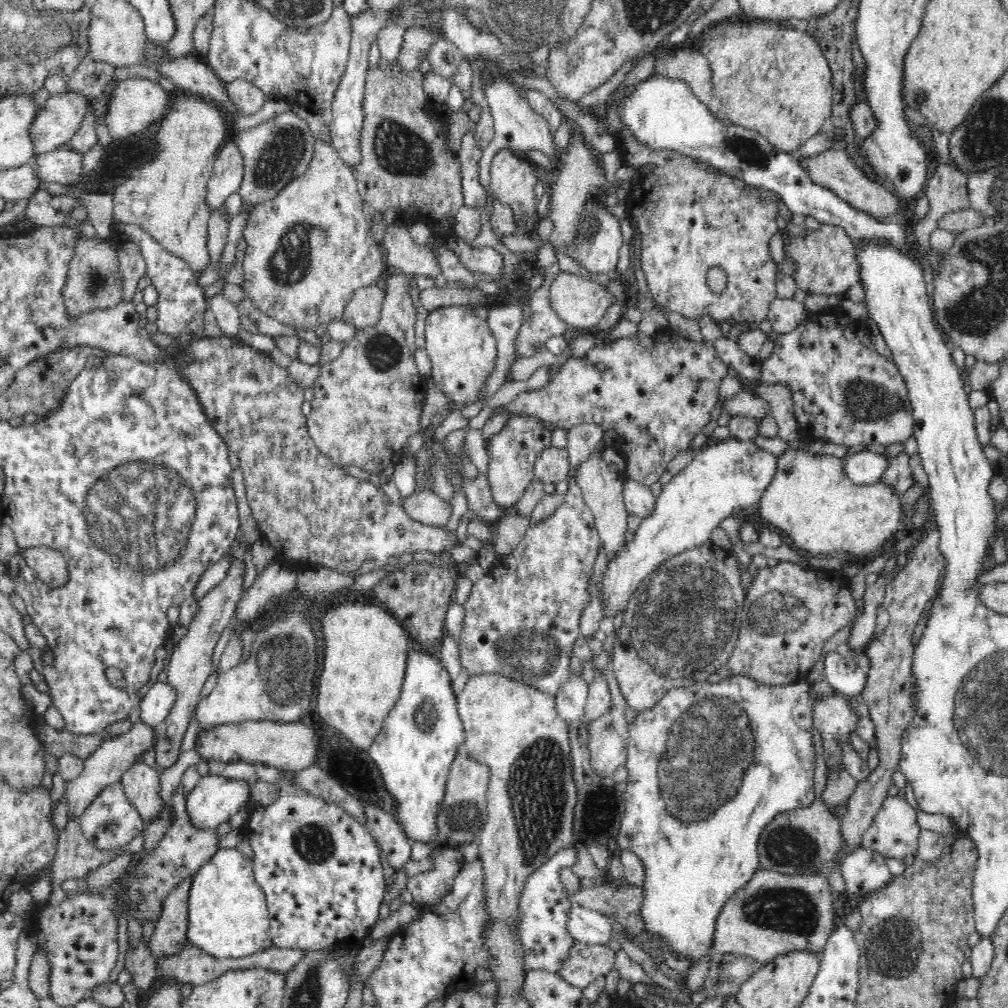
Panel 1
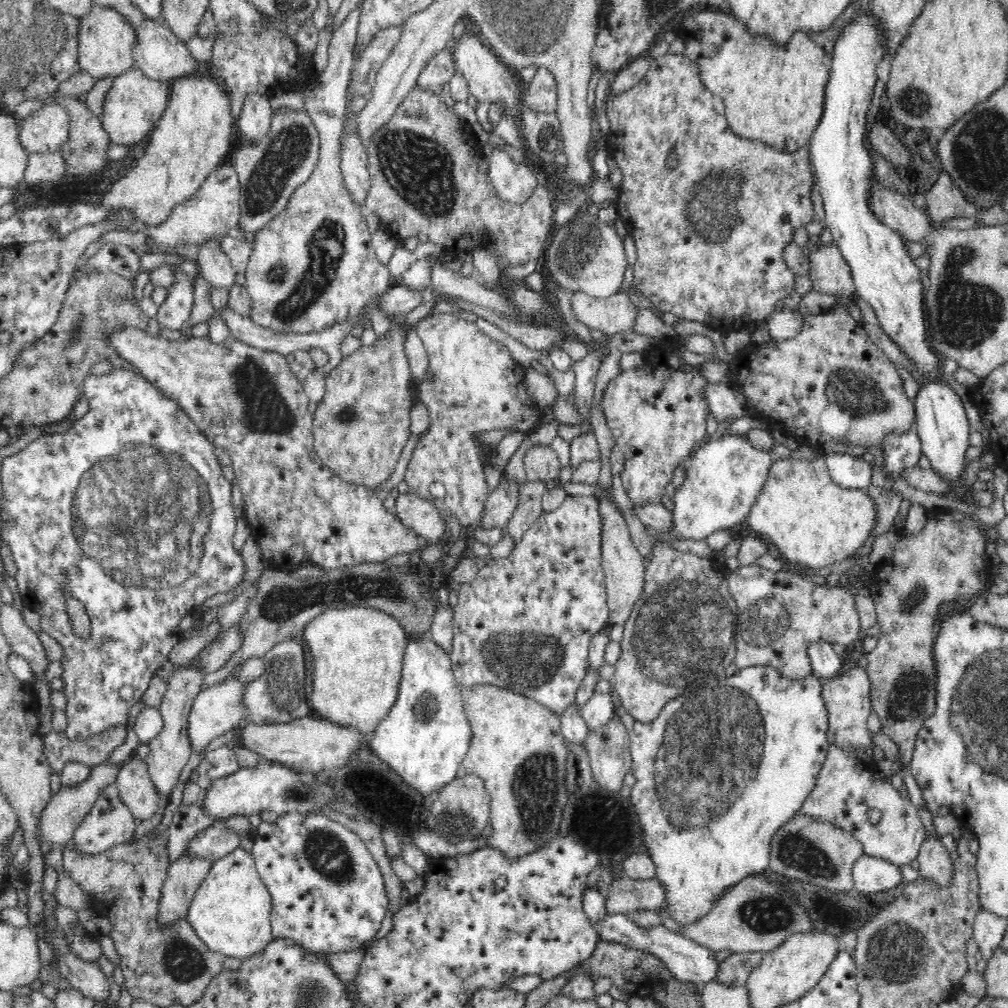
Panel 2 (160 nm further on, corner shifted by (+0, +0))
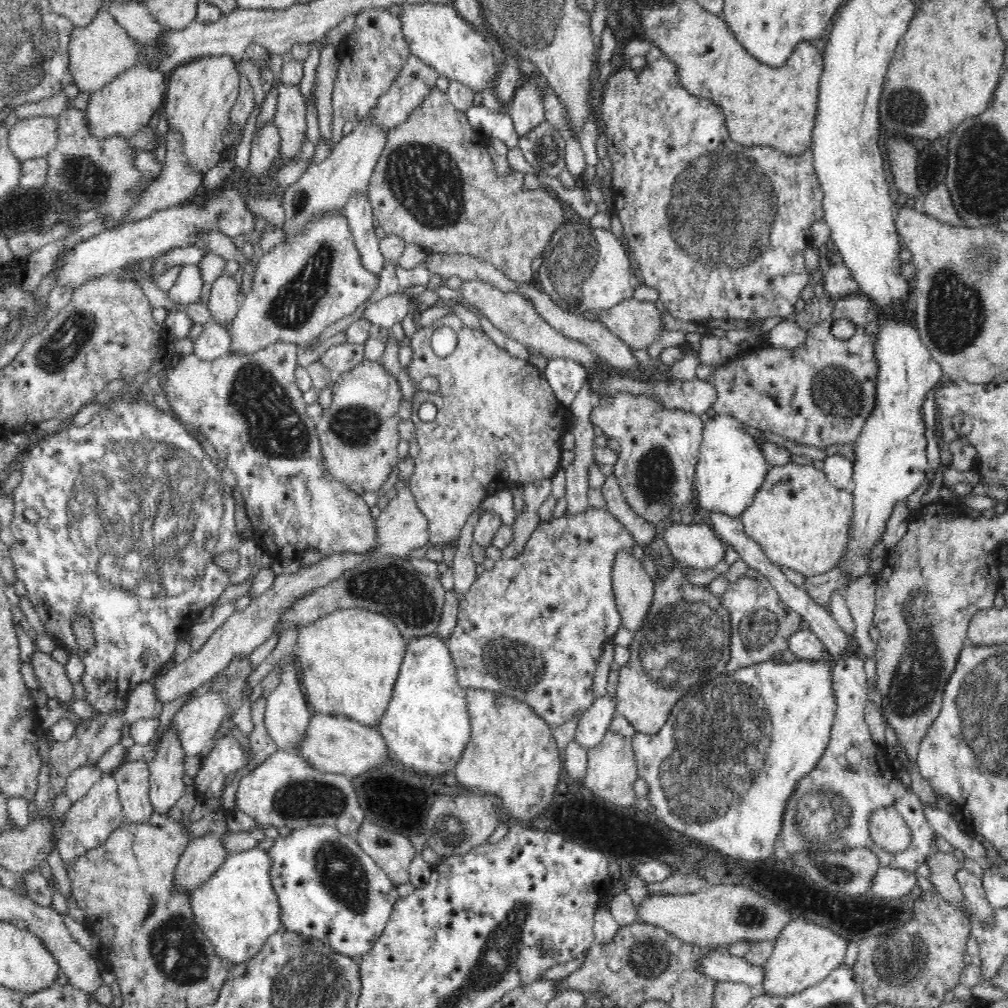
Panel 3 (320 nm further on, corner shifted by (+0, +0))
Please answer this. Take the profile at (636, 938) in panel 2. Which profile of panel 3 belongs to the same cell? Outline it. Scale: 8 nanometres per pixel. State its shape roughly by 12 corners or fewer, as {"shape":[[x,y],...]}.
{"shape":[[706,950],[697,971],[715,983],[757,991],[764,969]]}

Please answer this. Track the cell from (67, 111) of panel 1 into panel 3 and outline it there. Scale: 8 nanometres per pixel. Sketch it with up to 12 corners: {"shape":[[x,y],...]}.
{"shape":[[17,119],[8,146],[23,163],[49,155],[57,119]]}

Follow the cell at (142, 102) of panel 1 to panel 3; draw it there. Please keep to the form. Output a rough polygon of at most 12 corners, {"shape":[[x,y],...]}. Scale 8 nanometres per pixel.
{"shape":[[135,65],[91,94],[98,138],[131,136],[167,93],[167,74]]}

